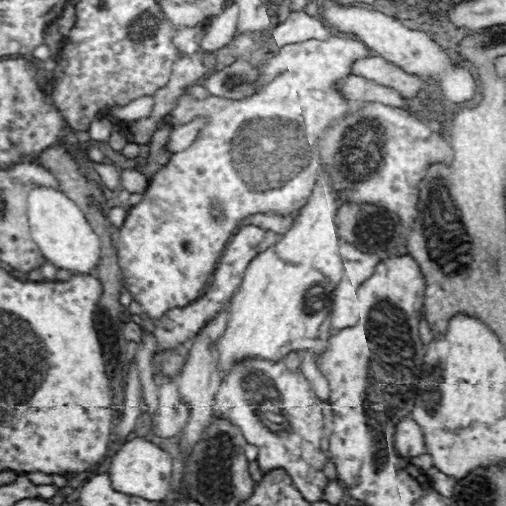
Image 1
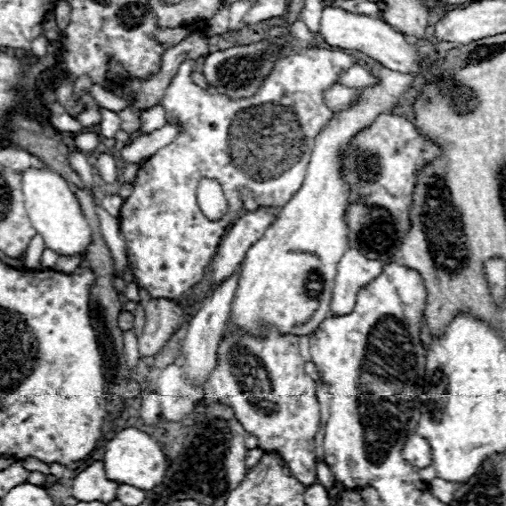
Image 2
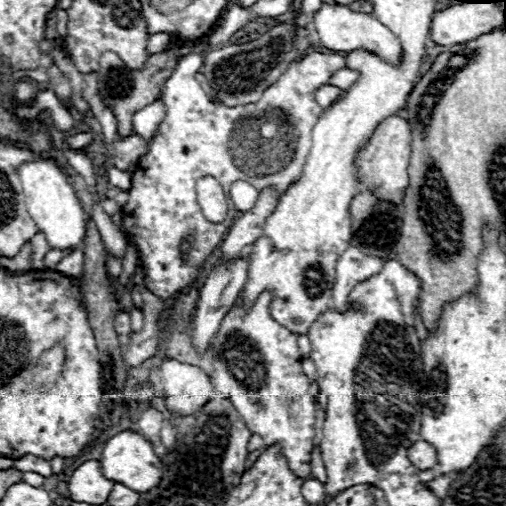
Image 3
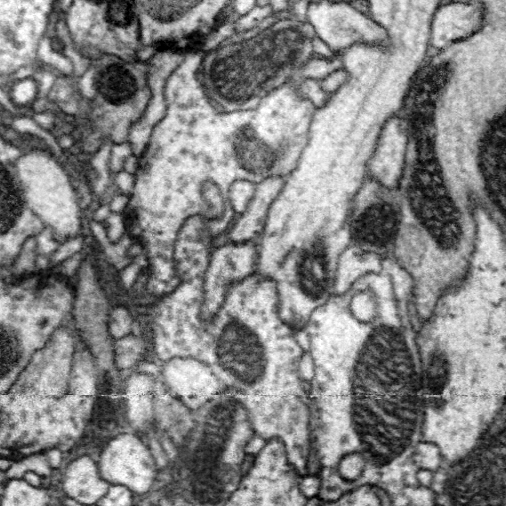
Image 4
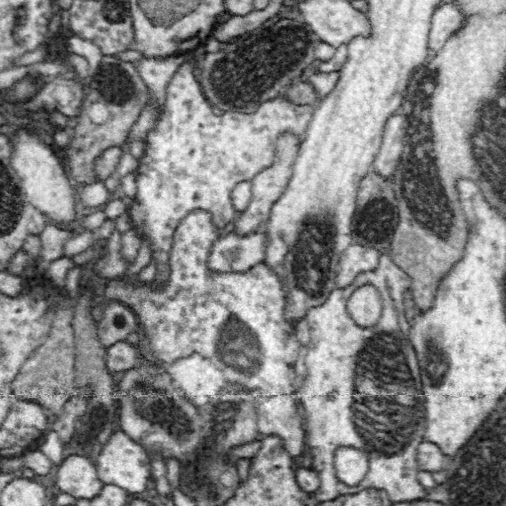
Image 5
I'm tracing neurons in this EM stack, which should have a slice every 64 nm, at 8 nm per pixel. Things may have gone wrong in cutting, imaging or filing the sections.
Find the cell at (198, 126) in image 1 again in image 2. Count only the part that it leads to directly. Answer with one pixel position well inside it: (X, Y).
(140, 148)

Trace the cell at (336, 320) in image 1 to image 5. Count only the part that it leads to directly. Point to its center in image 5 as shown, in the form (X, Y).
(357, 259)

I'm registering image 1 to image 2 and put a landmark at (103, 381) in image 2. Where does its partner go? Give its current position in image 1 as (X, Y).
(106, 392)

